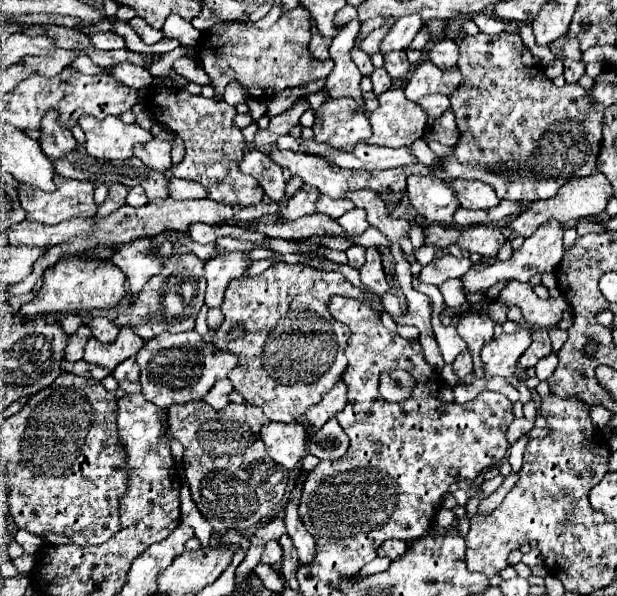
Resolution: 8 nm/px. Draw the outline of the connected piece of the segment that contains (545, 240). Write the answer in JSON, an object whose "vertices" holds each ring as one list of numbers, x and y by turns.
{"vertices":[[551,222,551,224,543,224,543,228,539,228,533,236,525,238,525,242,513,252,513,256,505,262,495,262,493,266,489,266,487,270,483,272,477,272,477,270,471,270,467,272,461,282,463,282,463,294,469,296,469,294,485,294,489,286,501,282,501,280,521,280,521,282,527,282,535,272,551,272,563,258,563,230,559,224]]}

